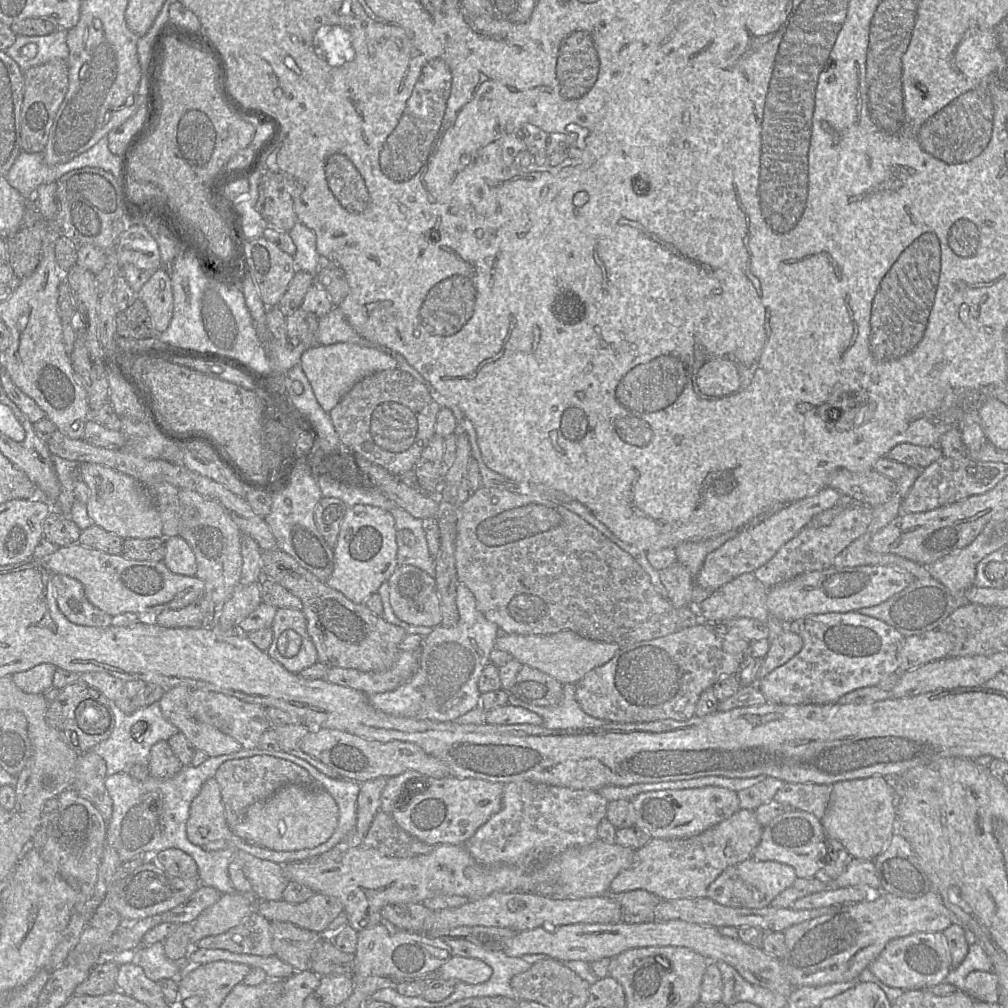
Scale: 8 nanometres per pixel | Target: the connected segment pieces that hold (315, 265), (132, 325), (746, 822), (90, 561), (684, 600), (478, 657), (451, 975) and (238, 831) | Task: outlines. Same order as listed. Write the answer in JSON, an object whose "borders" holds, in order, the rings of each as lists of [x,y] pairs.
{"borders":[[[[299,221],[288,233],[296,246],[296,252],[293,256],[296,268],[315,275],[321,265],[315,233]]],[[[138,295],[131,305],[117,313],[116,332],[120,336],[134,339],[155,336],[151,316]]],[[[739,809],[732,816],[700,834],[680,839],[652,838],[634,852],[632,864],[612,880],[612,894],[632,890],[645,890],[658,896],[661,900],[700,898],[707,896],[709,885],[729,866],[752,858],[755,848],[760,843],[763,827],[756,819],[754,810]]],[[[76,543],[42,558],[54,574],[63,574],[82,583],[91,604],[110,616],[134,613],[152,619],[163,610],[177,610],[191,604],[205,594],[205,584],[197,576],[173,573],[164,562],[126,559]]],[[[676,562],[659,571],[660,580],[667,591],[667,600],[677,608],[692,606],[694,577],[682,564]]],[[[458,582],[456,591],[458,623],[453,627],[439,625],[423,639],[419,669],[407,683],[393,691],[367,695],[376,709],[394,716],[448,722],[455,721],[481,704],[478,680],[484,667],[490,663],[490,653],[494,649],[499,626],[477,609],[475,597],[465,584]]],[[[453,955],[439,968],[437,974],[444,980],[480,984],[489,980],[492,969],[480,959]]],[[[316,783],[291,784],[280,788],[266,800],[250,805],[244,819],[232,828],[235,836],[275,851],[295,851],[314,848],[326,842],[334,833],[339,819],[335,799]]]]}

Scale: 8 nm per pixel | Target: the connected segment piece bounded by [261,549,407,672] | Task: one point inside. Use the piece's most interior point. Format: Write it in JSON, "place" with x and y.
{"place":[347,635]}

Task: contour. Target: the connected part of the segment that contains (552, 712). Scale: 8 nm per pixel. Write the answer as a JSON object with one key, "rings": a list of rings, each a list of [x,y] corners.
{"rings":[[[563,684],[563,690],[564,698],[562,703],[554,707],[525,703],[510,694],[510,692],[508,704],[534,712],[543,719],[542,725],[552,730],[582,730],[602,726],[610,722],[584,712],[576,699],[575,684]]]}

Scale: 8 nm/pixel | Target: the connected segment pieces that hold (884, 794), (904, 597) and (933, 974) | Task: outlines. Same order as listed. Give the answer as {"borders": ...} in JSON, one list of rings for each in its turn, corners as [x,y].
{"borders":[[[[872,776],[834,783],[821,819],[826,837],[838,840],[852,858],[872,860],[897,829],[896,794],[890,778]]],[[[934,578],[915,579],[901,592],[876,606],[861,608],[859,613],[879,619],[909,637],[939,628],[940,624],[958,607],[957,601],[941,582]]],[[[918,932],[889,941],[867,967],[885,985],[906,991],[930,988],[943,982],[952,964],[943,932]]]]}

